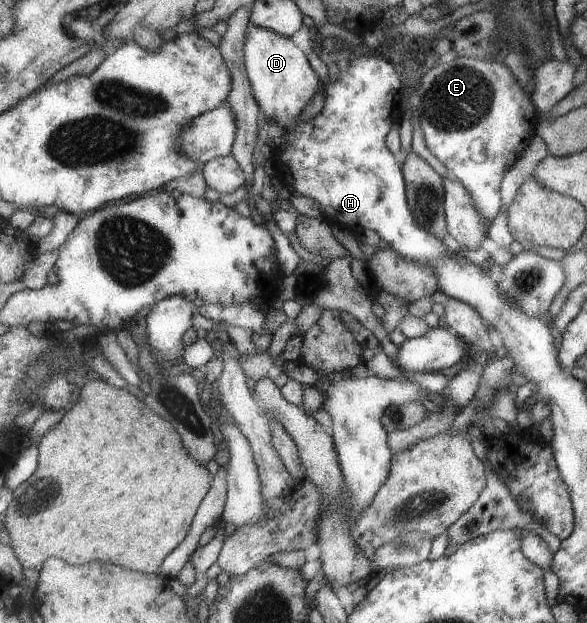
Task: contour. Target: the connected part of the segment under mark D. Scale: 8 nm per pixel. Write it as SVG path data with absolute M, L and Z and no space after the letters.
M253 24L249 26L243 50L245 66L260 110L283 130L295 128L300 122L301 112L323 85L319 82L317 72L311 68L307 54L289 36Z

